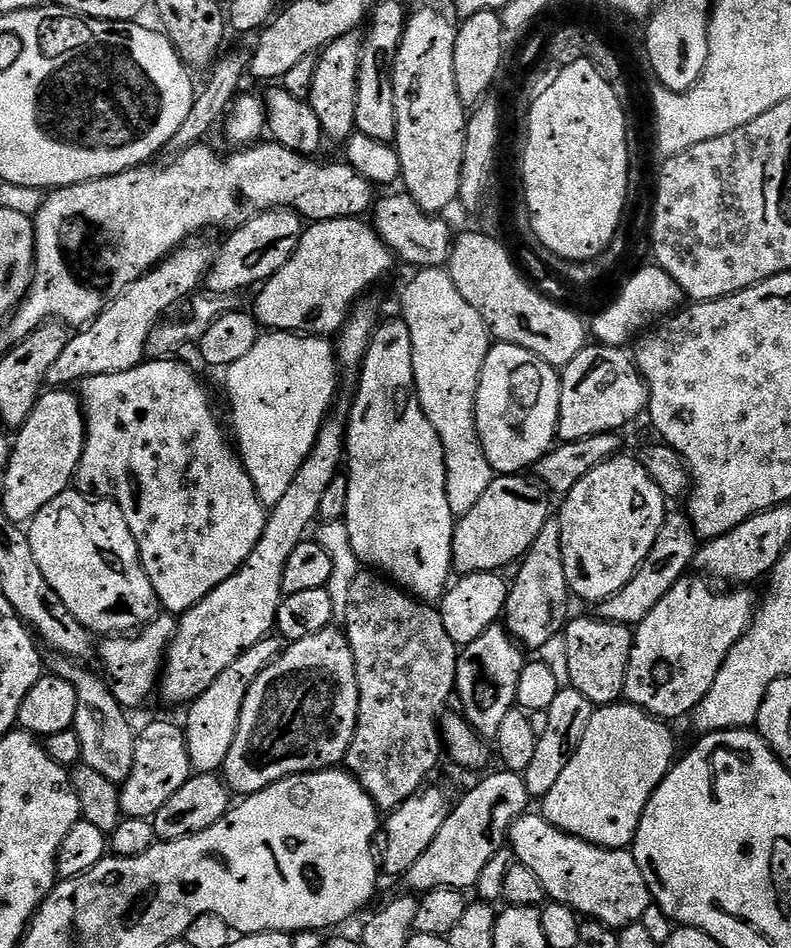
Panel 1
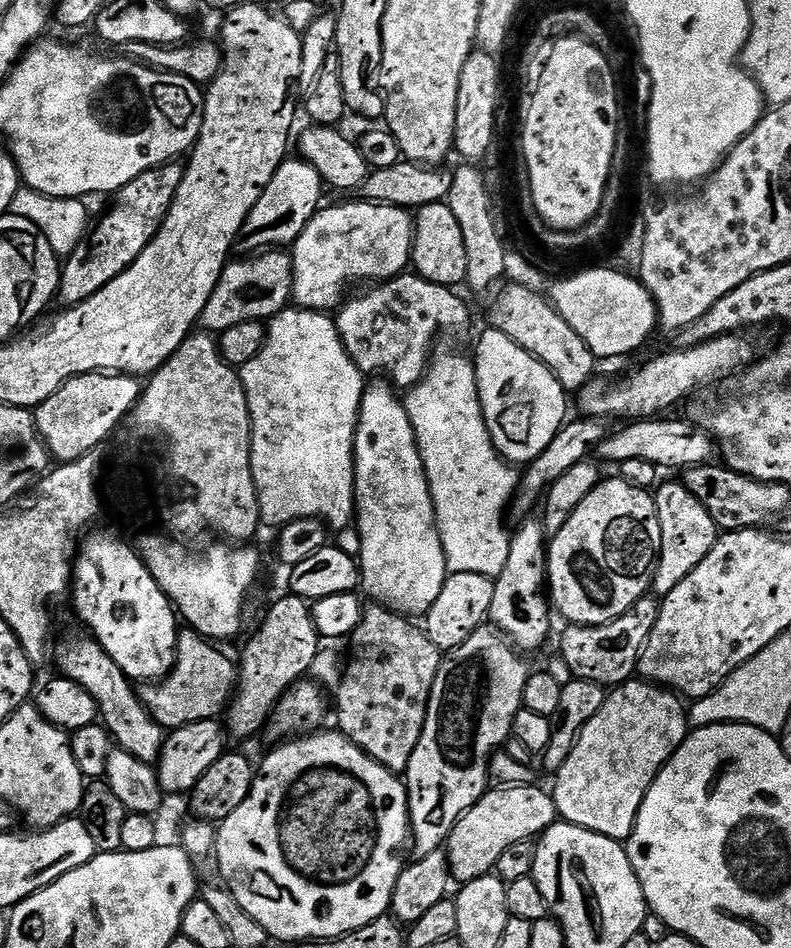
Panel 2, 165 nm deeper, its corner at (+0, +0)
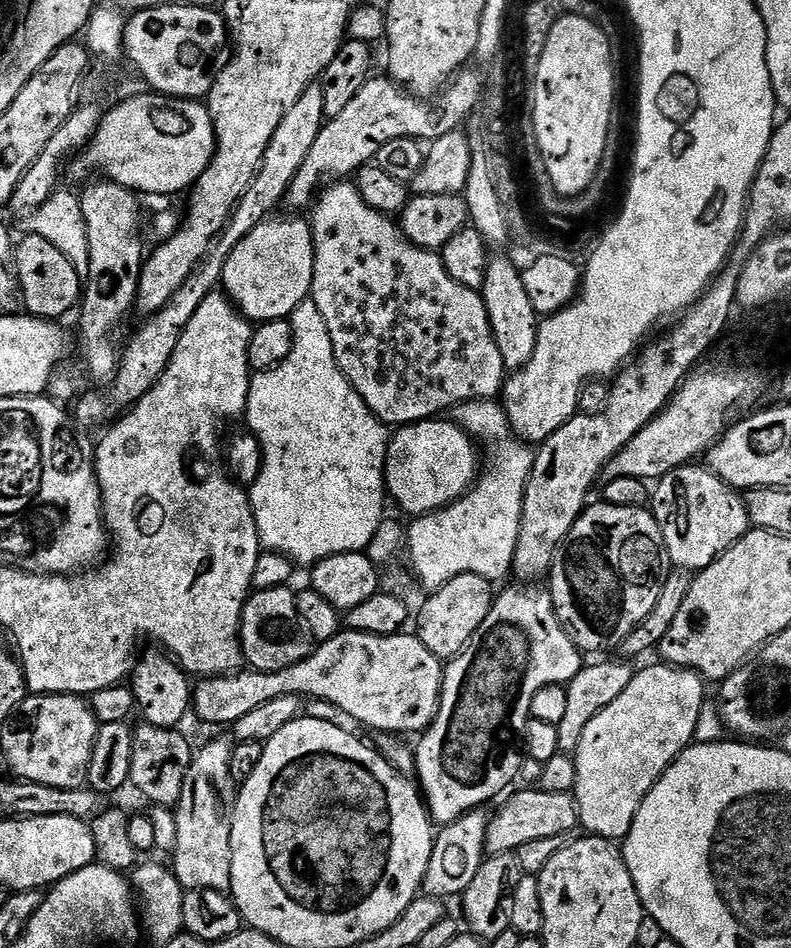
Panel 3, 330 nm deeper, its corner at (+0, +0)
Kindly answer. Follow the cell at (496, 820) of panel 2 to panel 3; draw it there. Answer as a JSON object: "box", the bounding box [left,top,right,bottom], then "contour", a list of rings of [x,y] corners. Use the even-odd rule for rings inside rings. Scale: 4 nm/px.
{"box":[484,791,577,856],"contour":[[[513,791],[507,797],[509,800],[497,810],[496,816],[494,812],[489,819],[484,843],[484,850],[488,856],[506,856],[515,853],[516,849],[526,846],[526,842],[534,842],[534,838],[554,838],[558,834],[572,834],[577,831],[576,798],[573,793],[522,791],[526,792]]]}

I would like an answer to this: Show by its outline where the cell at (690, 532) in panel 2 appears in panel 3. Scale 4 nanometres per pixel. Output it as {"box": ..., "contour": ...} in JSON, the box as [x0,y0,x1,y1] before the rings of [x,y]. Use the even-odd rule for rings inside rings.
{"box":[650,463,750,570],"contour":[[[695,463],[675,468],[655,481],[650,511],[658,522],[667,559],[677,569],[699,570],[710,566],[727,548],[750,530],[743,495],[722,478]],[[700,467],[700,468],[696,468]]]}

